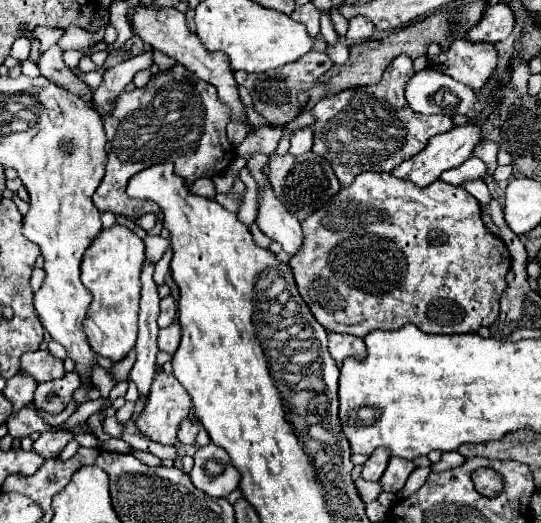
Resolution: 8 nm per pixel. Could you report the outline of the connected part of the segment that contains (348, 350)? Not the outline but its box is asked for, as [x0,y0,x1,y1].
[328,334,366,368]

